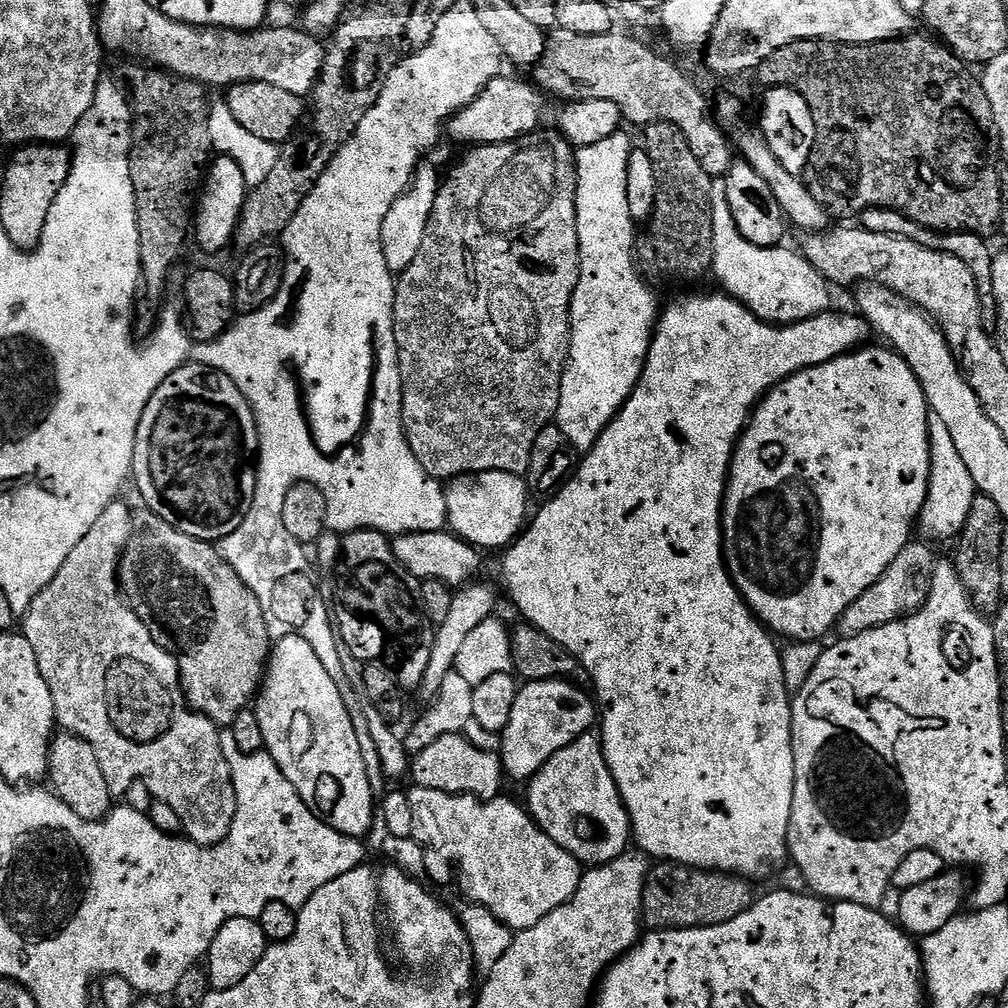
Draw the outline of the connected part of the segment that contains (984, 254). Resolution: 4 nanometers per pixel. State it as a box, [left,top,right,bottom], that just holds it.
[858,208,996,330]

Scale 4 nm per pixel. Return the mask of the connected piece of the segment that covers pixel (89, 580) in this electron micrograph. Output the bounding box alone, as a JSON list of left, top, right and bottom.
[22,499,236,848]

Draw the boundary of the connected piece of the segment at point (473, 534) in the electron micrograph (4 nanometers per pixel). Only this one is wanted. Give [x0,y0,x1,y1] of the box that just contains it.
[444,472,529,550]

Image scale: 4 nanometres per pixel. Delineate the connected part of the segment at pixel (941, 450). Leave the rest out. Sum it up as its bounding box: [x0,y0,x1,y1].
[918,415,976,537]

